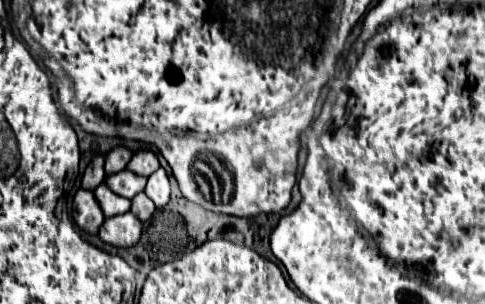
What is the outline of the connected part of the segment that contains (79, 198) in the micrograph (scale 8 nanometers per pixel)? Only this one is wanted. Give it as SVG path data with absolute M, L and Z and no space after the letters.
M80 188L74 196L74 222L88 234L96 234L104 214L102 208L98 208L98 200L94 200L94 192L92 190L84 190Z

